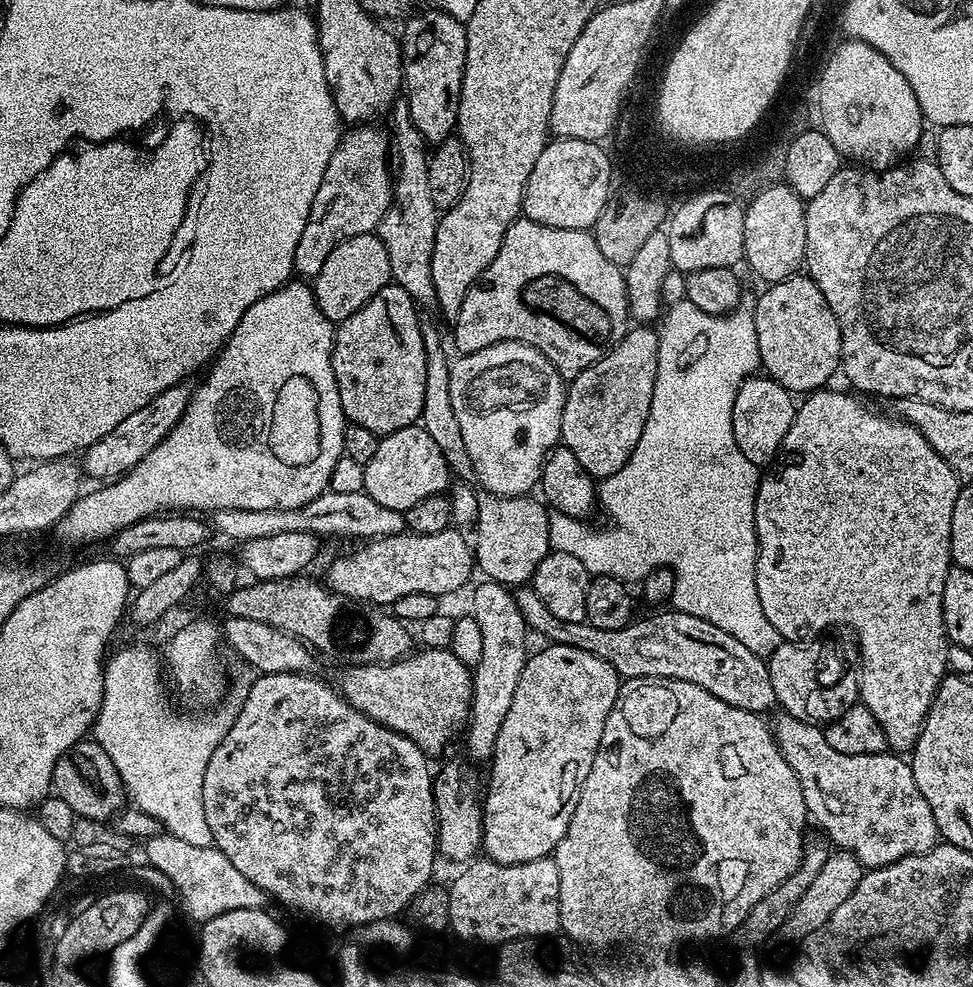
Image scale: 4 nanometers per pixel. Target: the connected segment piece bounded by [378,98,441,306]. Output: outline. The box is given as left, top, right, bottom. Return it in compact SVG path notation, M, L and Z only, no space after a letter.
M400 98L391 105L392 124L396 127L394 152L400 155L400 169L395 169L394 195L392 205L382 218L378 229L380 240L390 254L392 280L399 284L406 294L410 294L417 305L432 304L436 299L434 278L432 277L432 255L434 254L436 231L440 225L441 213L430 198L428 181L428 157L426 143L418 127L411 120L407 99Z

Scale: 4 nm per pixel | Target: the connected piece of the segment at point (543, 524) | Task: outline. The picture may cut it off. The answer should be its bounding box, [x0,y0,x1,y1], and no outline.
[474,495,550,586]

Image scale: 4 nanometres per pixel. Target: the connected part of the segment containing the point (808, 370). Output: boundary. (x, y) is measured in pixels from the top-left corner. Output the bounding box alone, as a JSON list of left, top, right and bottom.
[754,274,841,394]

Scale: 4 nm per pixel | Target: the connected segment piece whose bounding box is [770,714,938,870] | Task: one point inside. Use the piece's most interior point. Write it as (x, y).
(869, 804)

